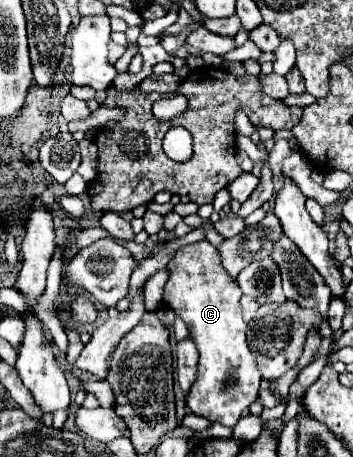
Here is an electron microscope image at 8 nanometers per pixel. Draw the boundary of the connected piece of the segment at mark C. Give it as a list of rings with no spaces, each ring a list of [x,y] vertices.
[[[206,239],[176,251],[168,269],[170,279],[164,287],[164,303],[184,319],[200,353],[198,375],[186,403],[194,415],[234,427],[242,417],[242,411],[258,399],[262,381],[254,355],[246,343],[246,321],[242,319],[240,307],[242,291],[238,291],[236,281],[222,271],[218,251]]]

